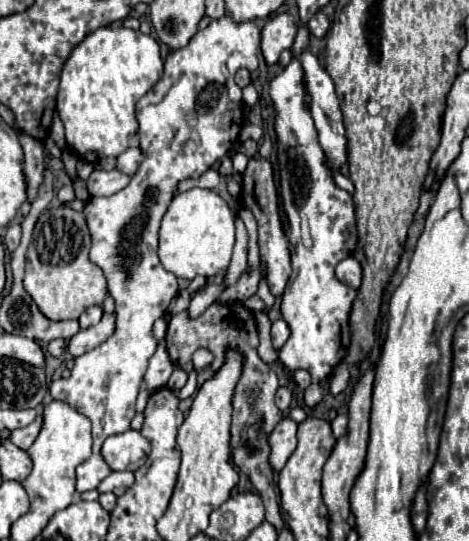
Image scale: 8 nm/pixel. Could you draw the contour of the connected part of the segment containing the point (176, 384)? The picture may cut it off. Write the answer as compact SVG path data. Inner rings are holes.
M175 368L173 374L171 374L171 378L169 378L169 384L167 386L171 390L181 390L185 386L185 382L187 382L187 372L183 372L181 368Z

